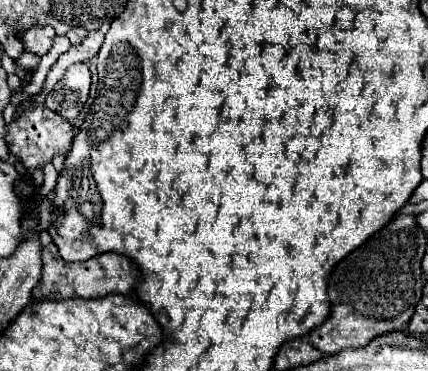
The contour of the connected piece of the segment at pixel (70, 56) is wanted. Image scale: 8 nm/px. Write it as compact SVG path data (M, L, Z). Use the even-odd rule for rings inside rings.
M89 32L87 38L85 38L81 44L71 46L65 54L61 54L59 60L53 64L51 72L47 74L47 80L45 80L43 90L41 90L35 98L31 98L29 102L23 102L23 104L19 106L19 110L21 110L23 106L29 106L29 104L43 104L47 92L49 92L49 90L55 86L55 82L63 76L63 72L67 70L67 66L69 66L69 64L75 64L75 62L87 62L87 60L91 60L91 58L99 52L101 44L103 44L103 34L101 34L101 32Z

